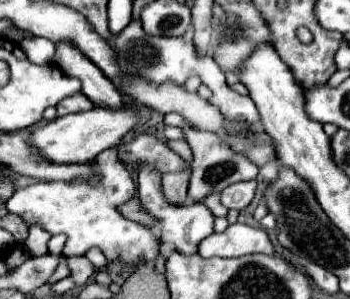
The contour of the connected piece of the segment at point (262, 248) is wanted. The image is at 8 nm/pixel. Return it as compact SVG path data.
M237 222L225 232L205 238L199 244L199 254L203 258L239 258L247 254L275 254L275 248L263 228L253 228Z

